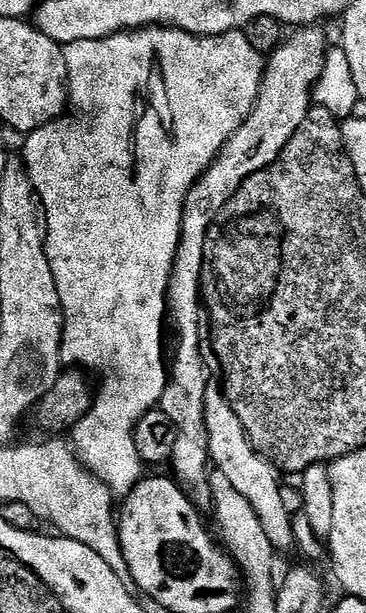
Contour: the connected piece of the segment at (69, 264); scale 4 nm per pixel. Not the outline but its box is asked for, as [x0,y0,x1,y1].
[22,28,266,498]

